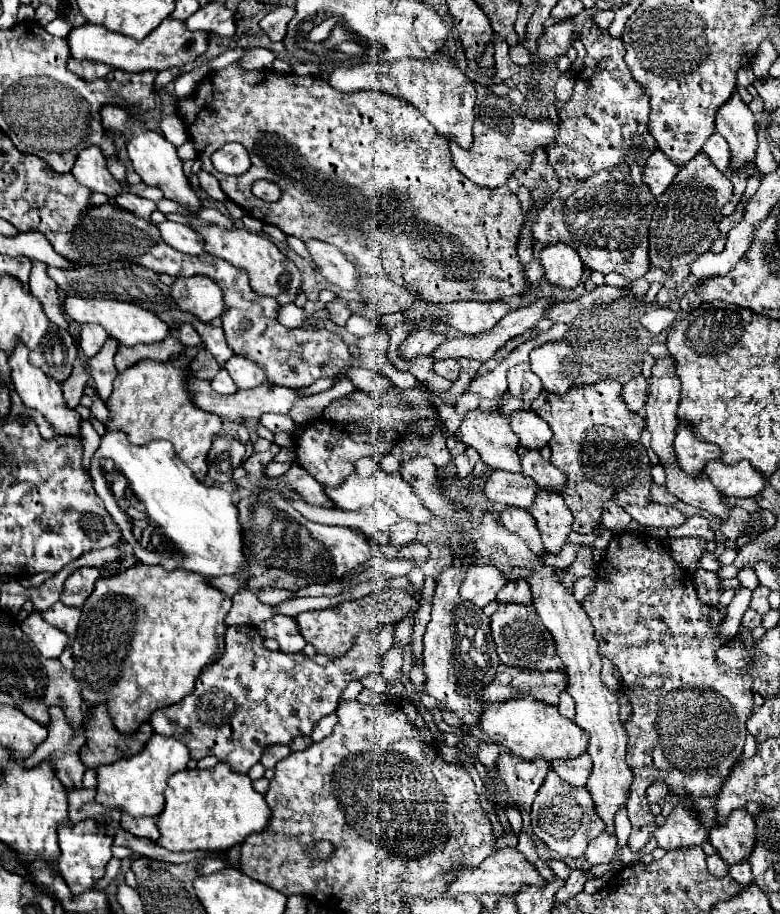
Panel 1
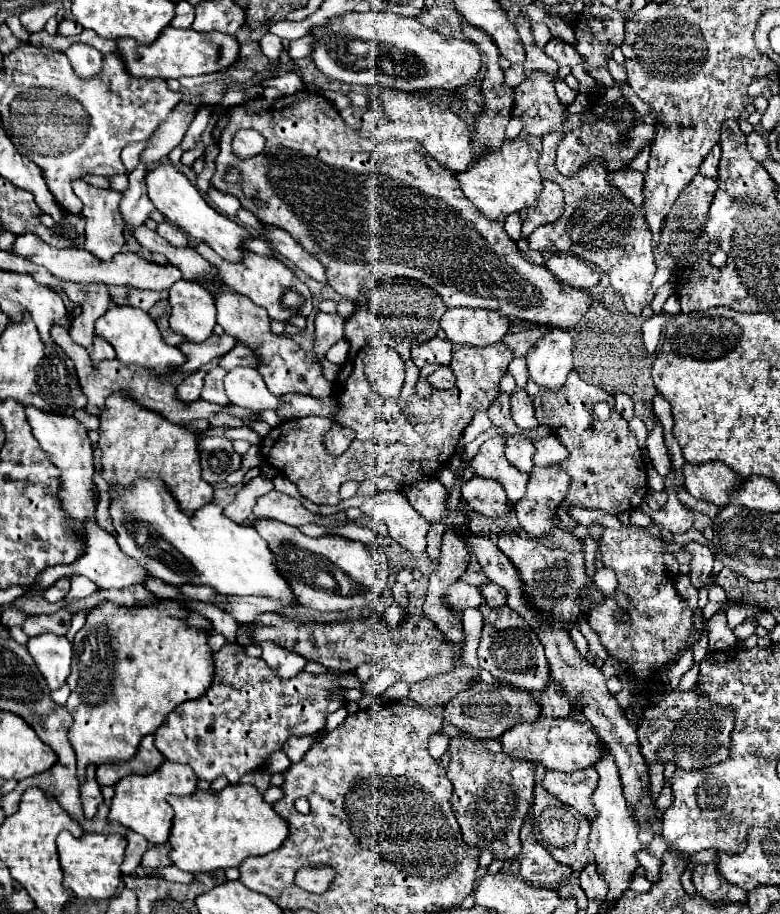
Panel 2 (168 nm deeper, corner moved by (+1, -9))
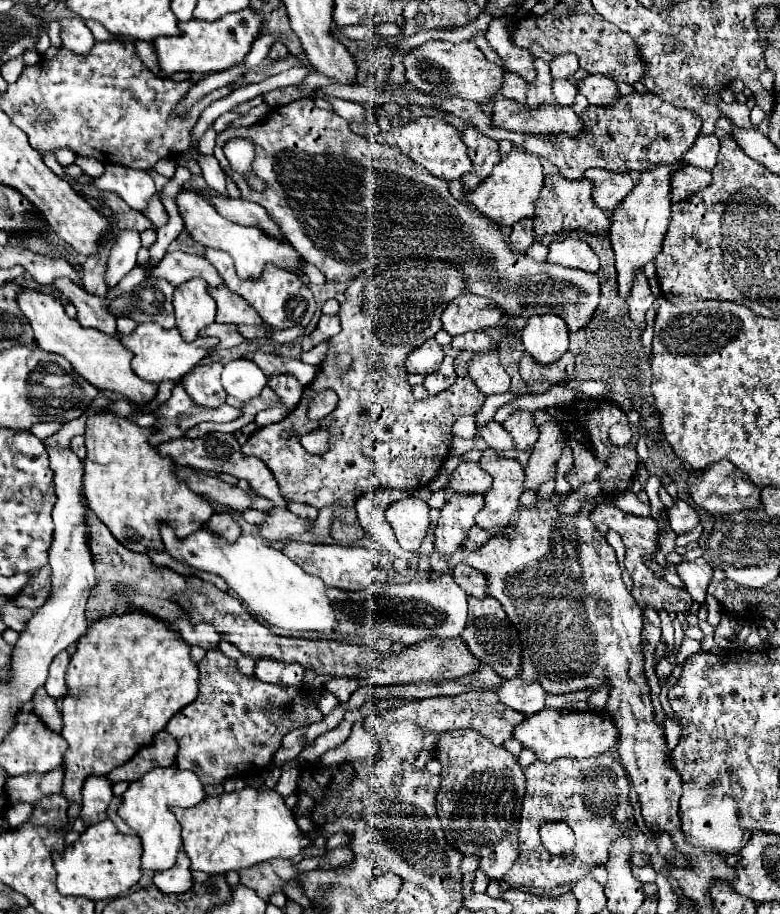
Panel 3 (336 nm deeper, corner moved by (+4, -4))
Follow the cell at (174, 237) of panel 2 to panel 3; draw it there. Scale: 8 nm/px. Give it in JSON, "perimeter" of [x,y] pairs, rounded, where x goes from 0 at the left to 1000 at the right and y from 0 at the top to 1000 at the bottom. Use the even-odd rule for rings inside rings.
{"perimeter":[[[199,212],[199,214],[194,214],[194,217],[188,219],[188,228],[183,230],[183,236],[186,236],[186,239],[191,239],[201,249],[206,249],[206,247],[212,247],[212,245],[214,245],[217,236],[214,236],[214,232],[212,232],[209,223],[206,223],[204,212]]]}

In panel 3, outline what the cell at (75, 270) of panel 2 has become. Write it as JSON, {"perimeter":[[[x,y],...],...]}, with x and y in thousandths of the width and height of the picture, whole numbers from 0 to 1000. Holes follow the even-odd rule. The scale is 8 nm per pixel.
{"perimeter":[[[214,276],[191,302],[214,304],[222,313],[229,313],[232,309],[240,309],[245,304],[263,304],[273,315],[286,311],[286,304],[278,300],[276,291],[265,282],[237,276]]]}

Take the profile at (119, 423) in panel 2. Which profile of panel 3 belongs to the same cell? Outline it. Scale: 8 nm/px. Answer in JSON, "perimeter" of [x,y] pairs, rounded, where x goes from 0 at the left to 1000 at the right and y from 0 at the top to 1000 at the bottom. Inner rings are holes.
{"perimeter":[[[145,453],[117,455],[109,470],[112,501],[106,538],[112,551],[153,595],[160,595],[160,600],[178,606],[212,602],[201,578],[206,571],[222,575],[227,589],[237,589],[273,565],[265,545],[245,538],[229,527],[222,519],[224,510],[219,508],[219,501],[204,499],[199,488],[188,484],[194,475],[194,468],[181,468],[163,462],[163,457]]]}

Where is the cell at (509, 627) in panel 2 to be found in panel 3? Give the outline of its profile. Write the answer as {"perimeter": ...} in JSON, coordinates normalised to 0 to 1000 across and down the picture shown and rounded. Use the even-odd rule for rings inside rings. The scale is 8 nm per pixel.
{"perimeter":[[[601,652],[599,659],[601,659],[601,674],[599,674],[599,685],[591,691],[591,700],[617,724],[629,726],[642,742],[650,742],[650,744],[663,742],[668,733],[668,705],[660,687],[653,683],[645,670],[645,663],[629,652],[622,652],[622,654]]]}

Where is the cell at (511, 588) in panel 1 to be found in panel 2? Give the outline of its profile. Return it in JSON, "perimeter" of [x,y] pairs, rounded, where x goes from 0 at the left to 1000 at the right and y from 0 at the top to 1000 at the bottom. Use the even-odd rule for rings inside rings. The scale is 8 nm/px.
{"perimeter":[[[636,638],[618,642],[618,649],[621,649],[621,653],[623,653],[623,662],[628,662],[628,664],[641,664],[641,662],[646,662],[646,660],[651,658],[651,655],[649,655],[651,651],[649,651],[646,642],[641,642],[641,640],[636,640]]]}

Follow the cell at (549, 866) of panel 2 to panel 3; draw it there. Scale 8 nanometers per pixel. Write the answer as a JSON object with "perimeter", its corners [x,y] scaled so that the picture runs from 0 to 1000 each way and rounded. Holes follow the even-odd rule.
{"perimeter":[[[771,825],[765,829],[753,832],[737,832],[737,829],[717,829],[714,834],[694,834],[686,832],[676,840],[671,840],[673,847],[673,873],[671,873],[671,888],[668,888],[668,908],[665,908],[665,937],[655,952],[645,958],[645,965],[653,967],[653,972],[676,974],[676,972],[694,972],[704,974],[719,967],[742,965],[750,961],[760,947],[773,947],[781,939],[781,928],[794,915],[806,915],[809,904],[814,902],[812,880],[806,875],[806,851],[801,847],[801,840],[786,832],[783,825]],[[773,853],[788,853],[788,875],[760,875],[773,864]],[[696,899],[727,899],[737,912],[737,928],[729,934],[709,935],[699,932],[691,919],[691,904]]]}

